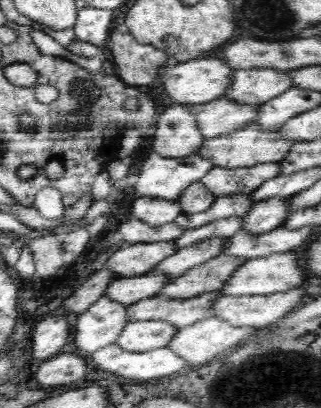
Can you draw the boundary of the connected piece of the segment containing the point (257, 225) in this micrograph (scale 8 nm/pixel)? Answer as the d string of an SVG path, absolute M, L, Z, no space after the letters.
M270 198L251 206L242 217L242 229L257 235L278 228L290 216L288 198Z

